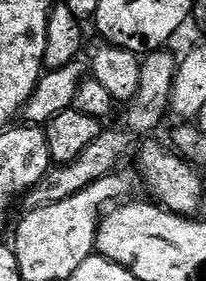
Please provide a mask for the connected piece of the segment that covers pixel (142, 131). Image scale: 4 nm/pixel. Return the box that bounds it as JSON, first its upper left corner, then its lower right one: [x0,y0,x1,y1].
[25,50,179,209]

